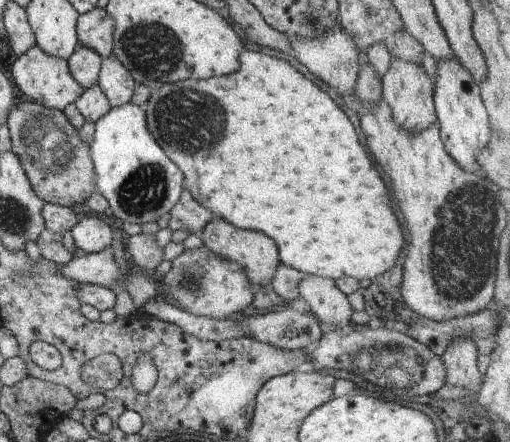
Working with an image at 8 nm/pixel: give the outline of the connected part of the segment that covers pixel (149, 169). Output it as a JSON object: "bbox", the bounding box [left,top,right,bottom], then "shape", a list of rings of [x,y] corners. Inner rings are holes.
{"bbox":[90,103,183,225],"shape":[[[124,103],[123,106],[111,108],[94,123],[94,138],[90,149],[90,158],[96,173],[96,191],[108,203],[112,216],[120,222],[143,225],[156,222],[170,213],[179,201],[183,190],[183,172],[164,154],[159,144],[151,137],[146,124],[145,109],[142,106]]]}

